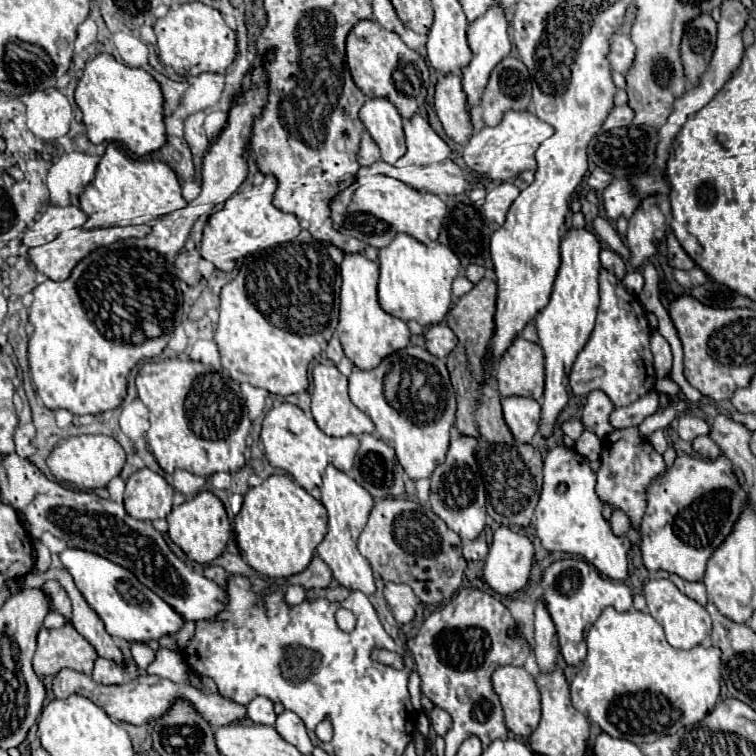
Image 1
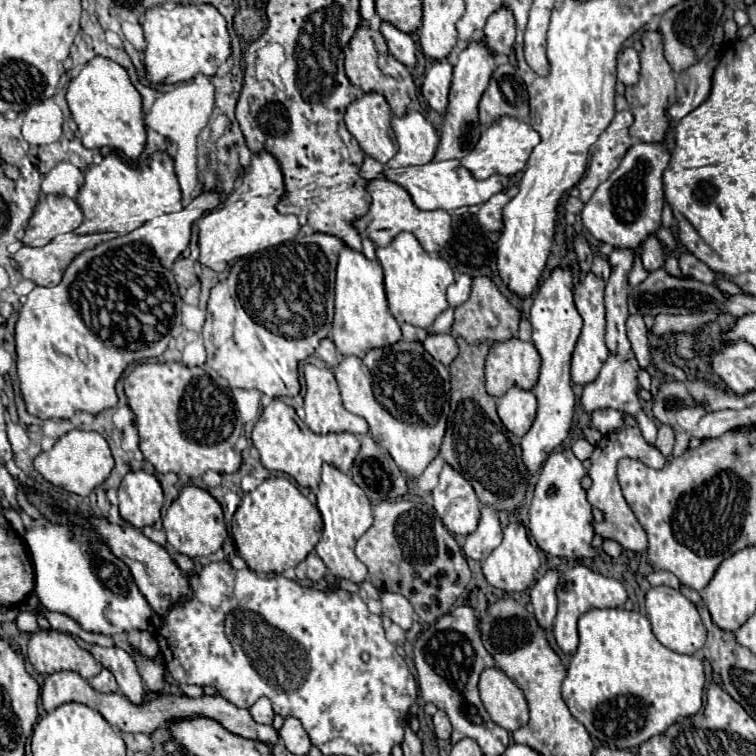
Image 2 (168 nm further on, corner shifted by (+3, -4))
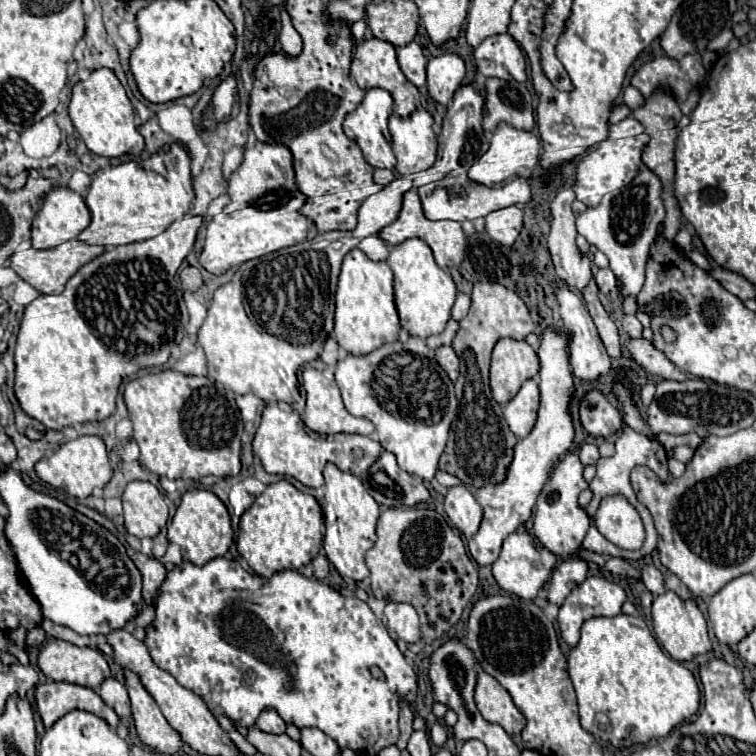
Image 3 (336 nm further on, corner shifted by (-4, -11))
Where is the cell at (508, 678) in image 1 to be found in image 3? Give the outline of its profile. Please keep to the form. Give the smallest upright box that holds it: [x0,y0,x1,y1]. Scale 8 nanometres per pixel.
[474,671,526,735]

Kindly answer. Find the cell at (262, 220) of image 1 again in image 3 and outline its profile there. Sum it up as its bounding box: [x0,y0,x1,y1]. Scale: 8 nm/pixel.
[200,141,308,275]

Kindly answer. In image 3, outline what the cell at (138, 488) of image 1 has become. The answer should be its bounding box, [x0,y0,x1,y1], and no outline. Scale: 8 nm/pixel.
[124,481,168,539]

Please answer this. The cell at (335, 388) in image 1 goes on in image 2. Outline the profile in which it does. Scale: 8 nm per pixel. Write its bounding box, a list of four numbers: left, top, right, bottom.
[305,364,369,436]

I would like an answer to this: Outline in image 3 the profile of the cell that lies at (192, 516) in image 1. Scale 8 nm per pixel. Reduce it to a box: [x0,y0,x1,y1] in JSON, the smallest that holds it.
[168,489,234,565]

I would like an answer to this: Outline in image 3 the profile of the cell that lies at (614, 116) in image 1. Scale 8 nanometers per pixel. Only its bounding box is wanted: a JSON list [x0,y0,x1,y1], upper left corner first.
[607,115,644,139]

